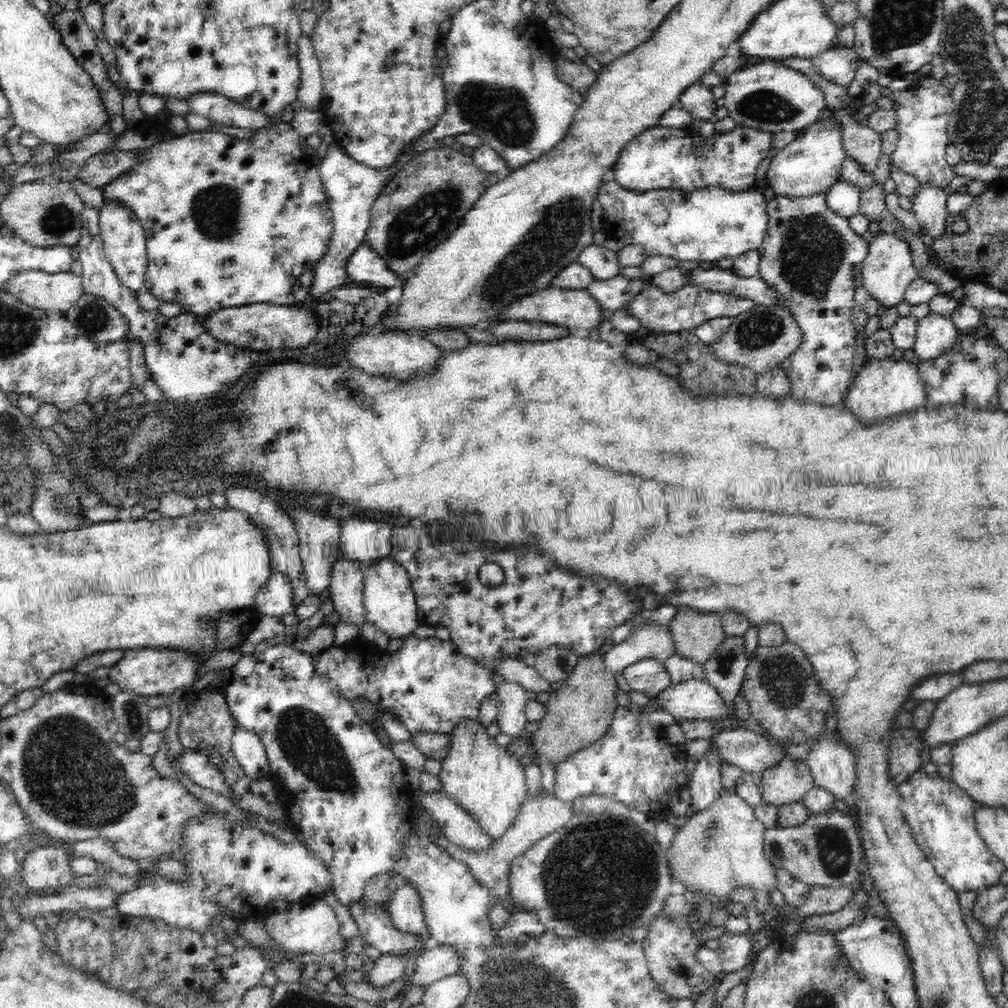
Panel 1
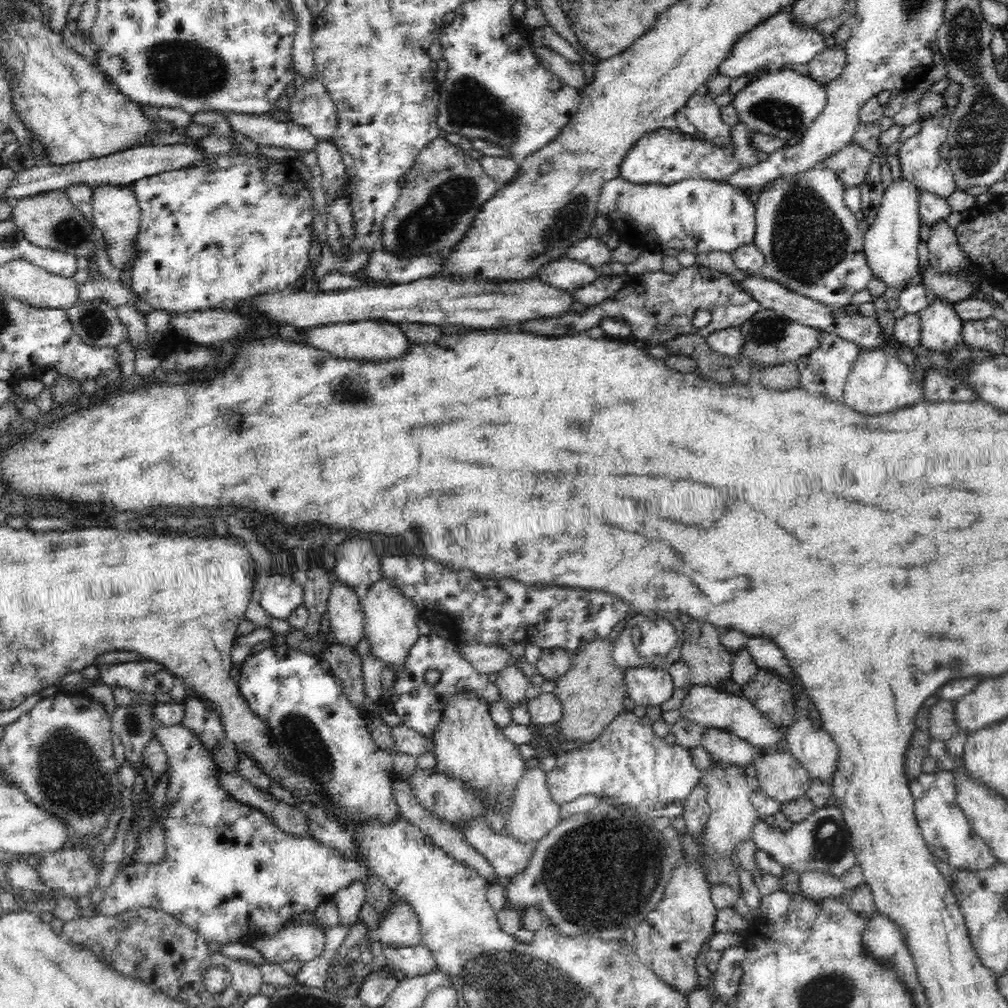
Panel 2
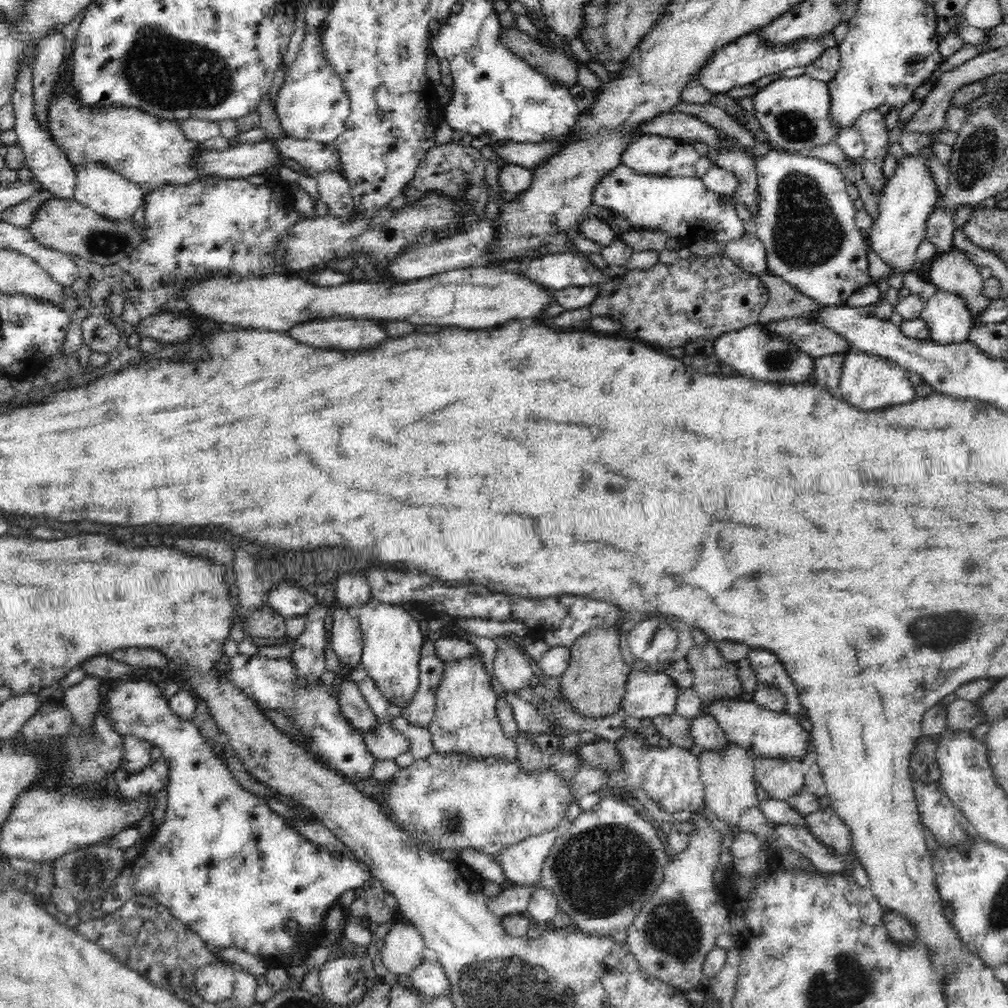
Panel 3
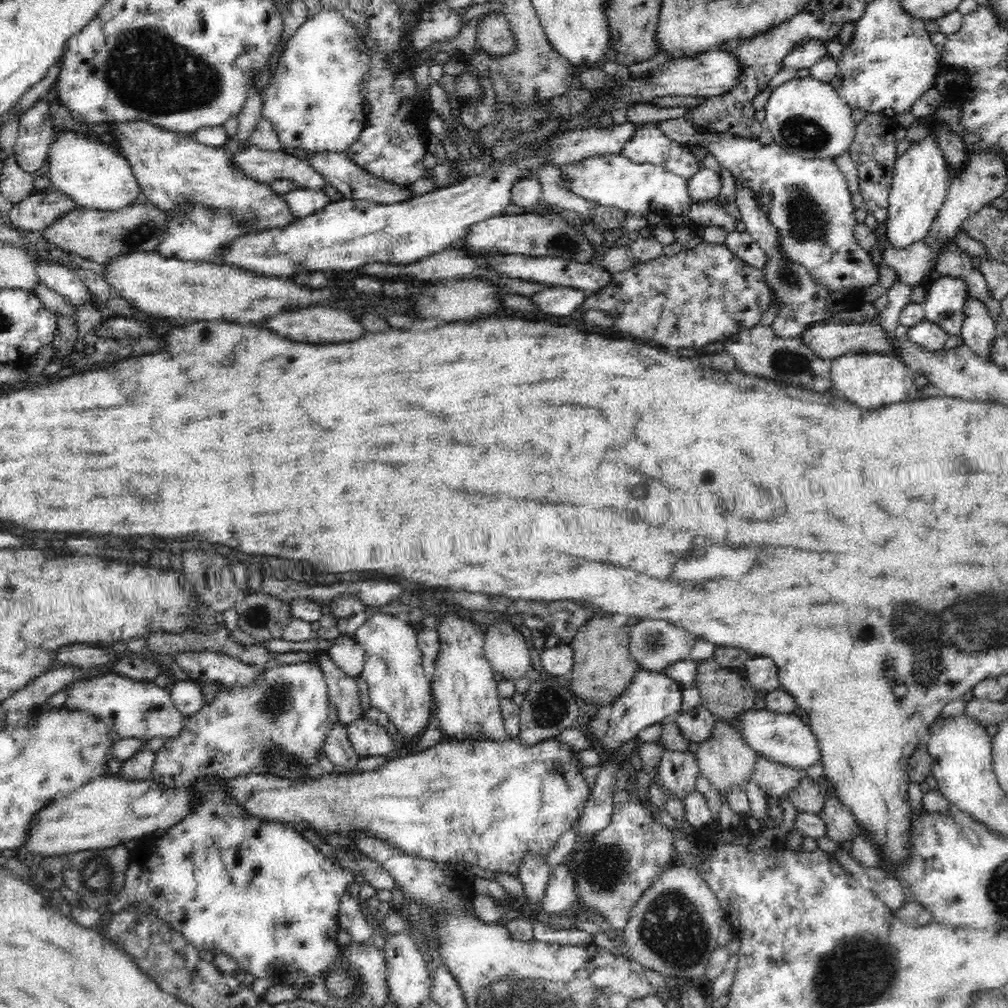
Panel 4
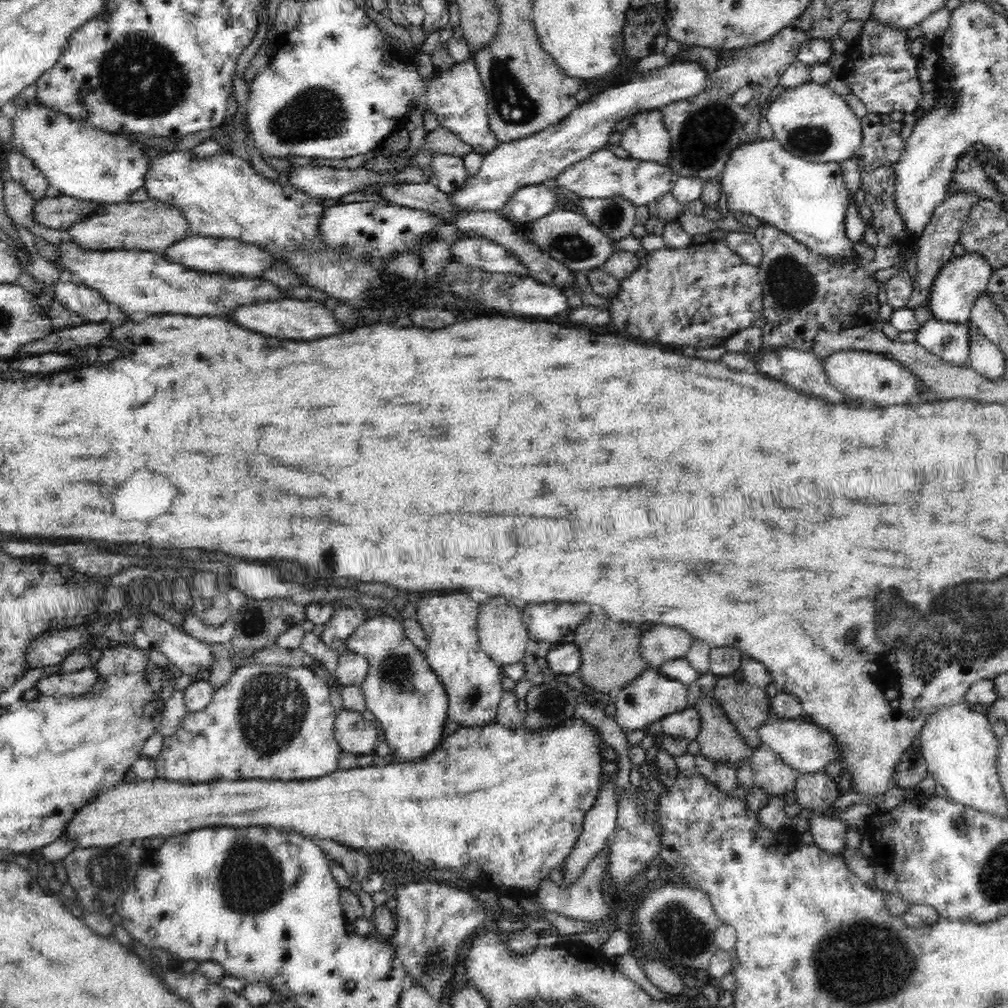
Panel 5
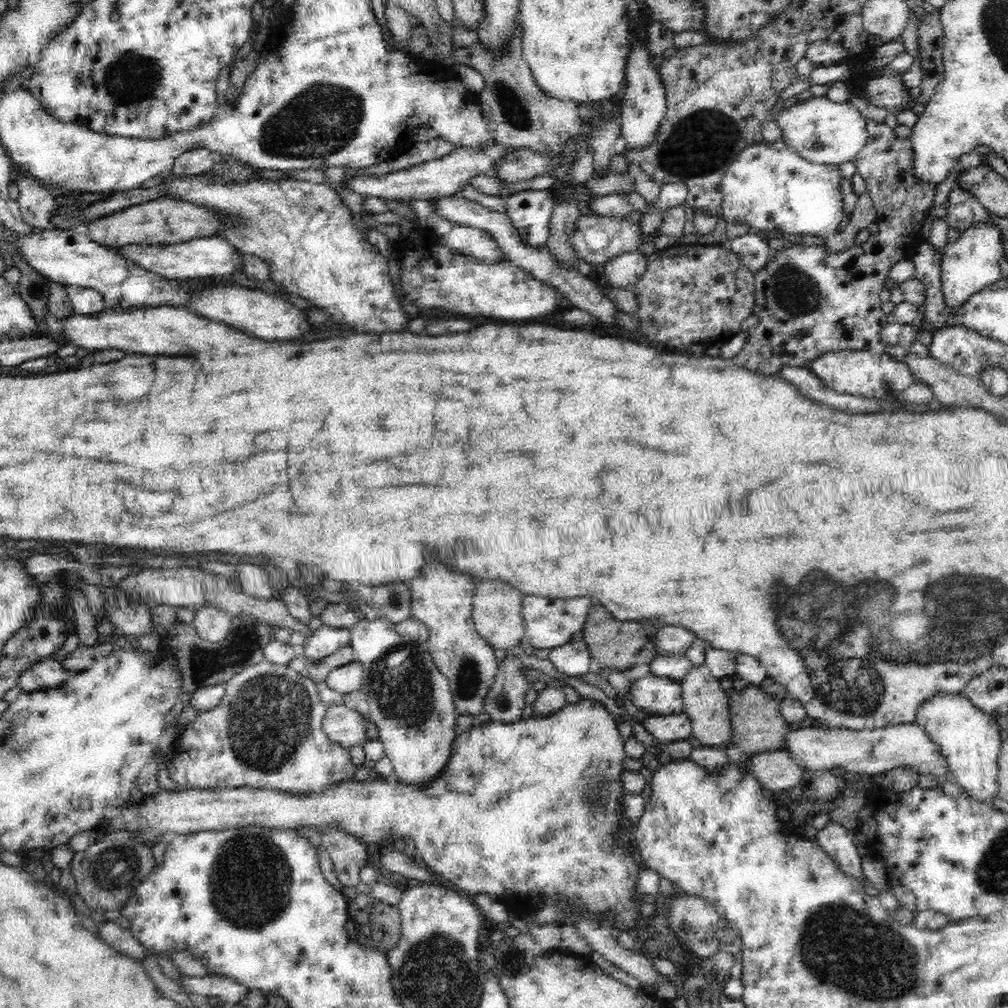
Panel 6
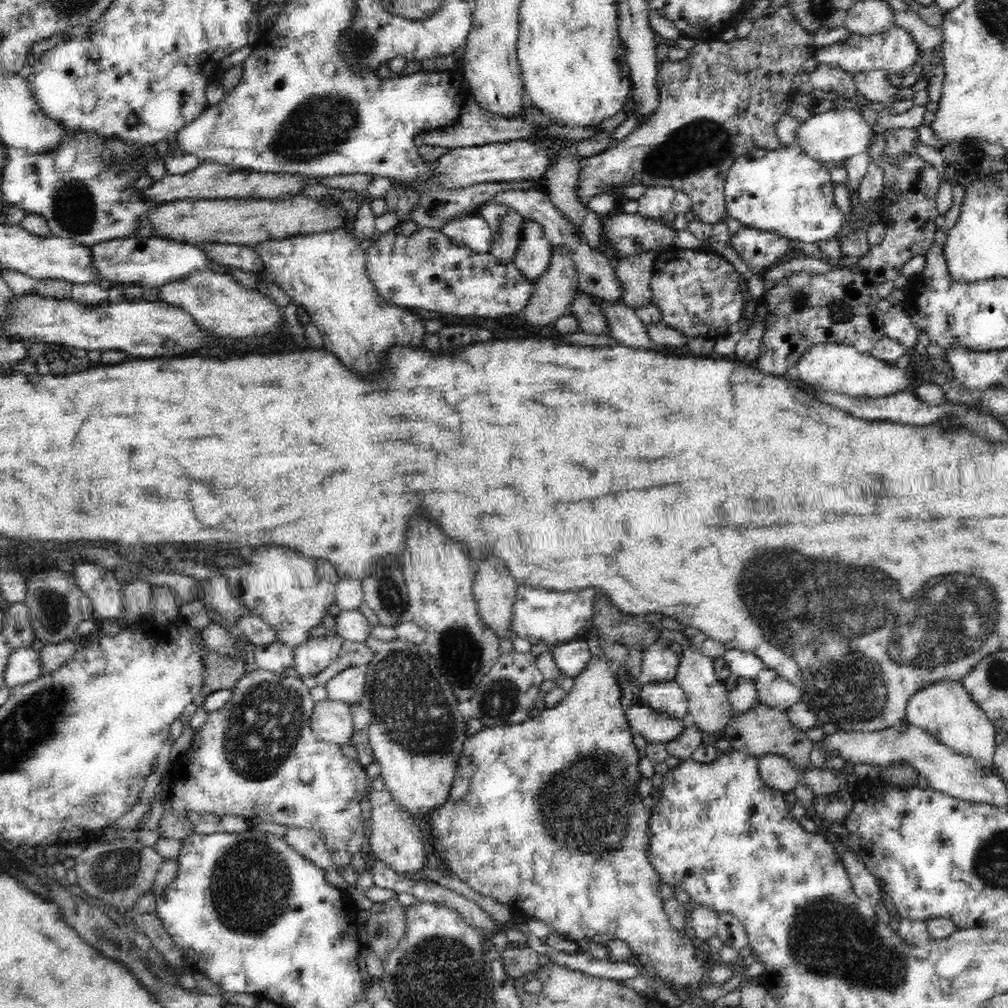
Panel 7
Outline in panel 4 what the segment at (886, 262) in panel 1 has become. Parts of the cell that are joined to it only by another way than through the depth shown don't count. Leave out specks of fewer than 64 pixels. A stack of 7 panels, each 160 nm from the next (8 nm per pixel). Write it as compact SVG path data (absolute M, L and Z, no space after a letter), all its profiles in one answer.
M924 136L920 142L911 143L907 151L895 160L888 199L889 205L887 206L887 220L885 224L882 224L886 228L887 242L894 248L906 248L906 246L915 242L924 241L924 236L930 232L932 223L937 217L937 212L947 197L948 183L953 175L952 170L950 167L946 167L946 164L948 162L943 149L938 144L938 138L934 142L930 136Z

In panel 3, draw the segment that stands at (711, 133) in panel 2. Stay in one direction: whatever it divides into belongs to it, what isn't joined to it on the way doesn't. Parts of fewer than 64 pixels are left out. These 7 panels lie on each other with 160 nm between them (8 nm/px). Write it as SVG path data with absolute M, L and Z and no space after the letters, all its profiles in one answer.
M726 148L726 152L719 152L718 162L716 166L731 172L733 176L735 176L737 180L736 192L734 195L736 196L737 204L744 204L750 212L753 214L753 219L756 220L756 216L759 214L759 198L762 196L761 193L761 181L756 172L756 167L753 166L752 158L749 158L749 154L745 154L745 152L741 152L741 150L735 150L734 152L727 152L729 148Z

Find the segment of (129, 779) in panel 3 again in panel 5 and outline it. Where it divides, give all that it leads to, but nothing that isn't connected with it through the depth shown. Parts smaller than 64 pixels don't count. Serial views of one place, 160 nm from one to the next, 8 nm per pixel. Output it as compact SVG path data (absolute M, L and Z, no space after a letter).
M252 664L238 667L229 681L213 692L206 708L186 714L178 730L172 736L163 740L163 750L155 758L157 776L176 783L199 784L240 779L280 780L281 783L292 783L292 781L319 779L330 775L331 772L338 771L338 754L343 749L334 736L334 720L336 720L337 711L328 702L330 691L331 689L326 685L326 682L320 676L317 676L310 667L282 667L272 664Z

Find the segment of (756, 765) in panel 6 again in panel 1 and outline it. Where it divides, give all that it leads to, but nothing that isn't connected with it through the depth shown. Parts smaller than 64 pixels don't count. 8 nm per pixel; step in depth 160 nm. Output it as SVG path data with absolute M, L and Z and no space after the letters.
M789 756L769 765L761 772L760 789L764 803L780 807L801 802L813 788L813 778L804 760Z

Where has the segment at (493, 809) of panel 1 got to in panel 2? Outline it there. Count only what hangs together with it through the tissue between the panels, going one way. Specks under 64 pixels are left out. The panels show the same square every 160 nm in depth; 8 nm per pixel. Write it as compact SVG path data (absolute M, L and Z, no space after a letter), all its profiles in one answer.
M460 689L449 696L432 738L435 768L475 786L479 794L487 792L495 798L514 800L518 780L524 776L529 762L520 755L518 745L508 742L504 731L491 719L489 710L490 703L470 689Z

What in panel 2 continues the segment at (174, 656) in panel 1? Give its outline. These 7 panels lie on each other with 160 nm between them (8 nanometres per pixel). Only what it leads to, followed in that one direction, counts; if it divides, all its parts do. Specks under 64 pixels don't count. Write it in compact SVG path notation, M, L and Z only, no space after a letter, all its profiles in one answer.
M146 658L122 664L100 664L98 680L115 688L158 694L169 692L174 686L174 675L164 665Z

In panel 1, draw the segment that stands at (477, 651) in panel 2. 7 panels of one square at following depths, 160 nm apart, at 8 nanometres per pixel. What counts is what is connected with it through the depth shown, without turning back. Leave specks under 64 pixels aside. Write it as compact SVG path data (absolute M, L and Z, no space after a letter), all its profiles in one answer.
M498 658L493 672L500 673L505 680L519 684L527 691L553 692L550 681L542 678L534 666L528 666L521 658Z

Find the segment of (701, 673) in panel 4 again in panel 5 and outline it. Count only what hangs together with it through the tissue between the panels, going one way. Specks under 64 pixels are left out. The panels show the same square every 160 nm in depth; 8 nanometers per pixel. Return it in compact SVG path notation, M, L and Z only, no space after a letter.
M733 676L717 677L711 690L722 705L727 719L745 739L745 746L756 750L762 746L760 728L768 722L771 698L766 688L738 681Z

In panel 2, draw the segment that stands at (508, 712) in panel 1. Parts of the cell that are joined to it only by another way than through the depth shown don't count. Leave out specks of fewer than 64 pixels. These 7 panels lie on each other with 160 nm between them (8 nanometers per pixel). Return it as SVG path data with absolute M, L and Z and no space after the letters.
M510 664L510 666L502 668L493 679L499 688L502 700L507 703L509 709L525 699L524 694L526 694L530 681L517 666Z

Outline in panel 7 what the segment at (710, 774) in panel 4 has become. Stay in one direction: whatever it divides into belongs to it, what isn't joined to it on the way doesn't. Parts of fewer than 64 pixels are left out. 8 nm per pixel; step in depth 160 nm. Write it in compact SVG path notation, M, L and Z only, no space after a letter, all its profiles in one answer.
M690 644L684 648L680 664L677 665L675 680L682 687L688 701L688 712L683 718L685 726L695 726L703 734L718 734L725 730L733 717L729 690L715 674L714 658L700 652L700 645Z

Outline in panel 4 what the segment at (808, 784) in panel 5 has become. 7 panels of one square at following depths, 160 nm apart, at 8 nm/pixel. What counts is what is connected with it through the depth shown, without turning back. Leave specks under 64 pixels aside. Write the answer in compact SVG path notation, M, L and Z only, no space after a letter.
M808 776L802 778L800 785L792 789L787 799L796 811L818 815L826 804L826 792L821 782L814 782Z

